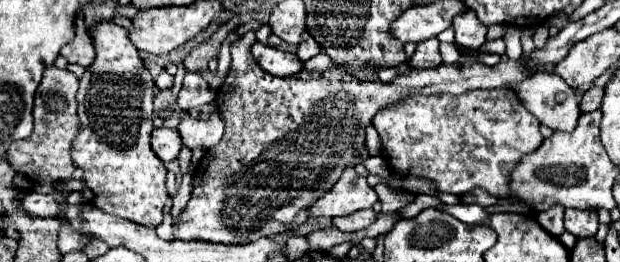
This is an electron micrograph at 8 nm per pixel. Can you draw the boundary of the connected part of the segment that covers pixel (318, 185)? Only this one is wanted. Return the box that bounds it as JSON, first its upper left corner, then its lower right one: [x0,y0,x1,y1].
[173,31,555,243]

